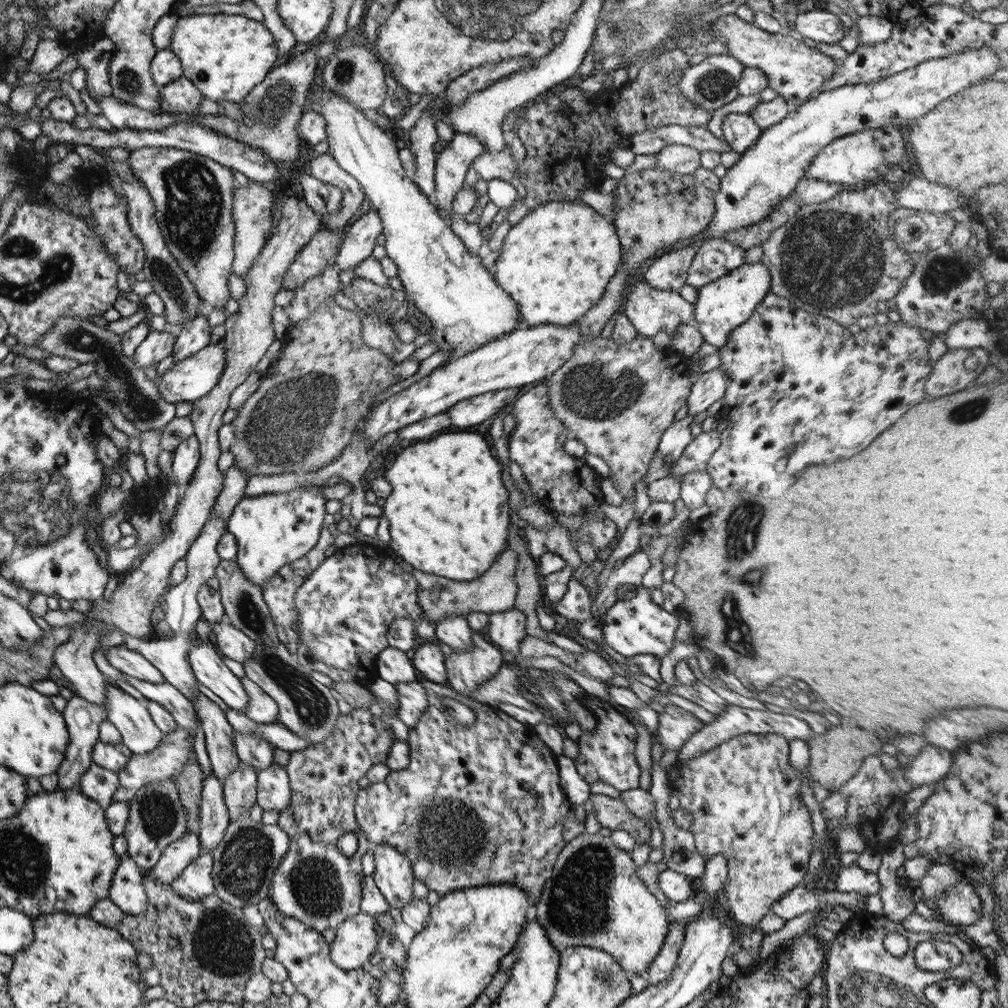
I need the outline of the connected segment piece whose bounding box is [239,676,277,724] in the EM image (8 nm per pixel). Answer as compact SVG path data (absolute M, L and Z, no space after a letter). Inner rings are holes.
M245 676L240 678L240 682L243 684L248 701L246 707L239 713L259 724L267 724L276 720L276 702Z

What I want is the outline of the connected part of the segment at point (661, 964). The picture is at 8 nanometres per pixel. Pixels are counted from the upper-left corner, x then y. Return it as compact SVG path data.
M683 921L668 922L667 936L661 945L660 951L655 955L653 962L646 969L650 985L661 982L671 972L675 964L680 946L684 940Z

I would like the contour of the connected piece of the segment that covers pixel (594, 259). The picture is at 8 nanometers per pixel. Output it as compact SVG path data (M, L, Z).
M548 202L531 209L519 219L502 240L499 256L488 268L497 284L509 293L517 306L517 323L521 328L541 324L563 326L575 324L598 304L606 284L620 264L620 244L614 225L583 202Z

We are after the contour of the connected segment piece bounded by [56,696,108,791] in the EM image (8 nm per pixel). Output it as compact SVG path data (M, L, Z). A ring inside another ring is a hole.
M73 696L66 700L64 708L60 711L68 732L68 743L64 759L56 770L58 788L62 790L77 790L80 776L89 768L91 763L91 747L99 742L97 730L103 720L108 720L105 705L87 704L81 697Z

